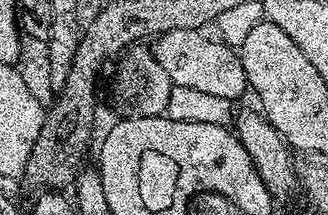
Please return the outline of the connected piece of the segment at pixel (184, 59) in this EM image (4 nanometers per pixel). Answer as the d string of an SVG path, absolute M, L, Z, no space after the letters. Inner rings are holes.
M198 29L161 33L156 45L153 45L154 55L159 65L165 67L165 75L169 75L172 85L193 87L193 91L205 91L205 95L217 95L226 101L238 102L238 97L249 89L238 52L228 42L214 36L206 37L205 34Z

